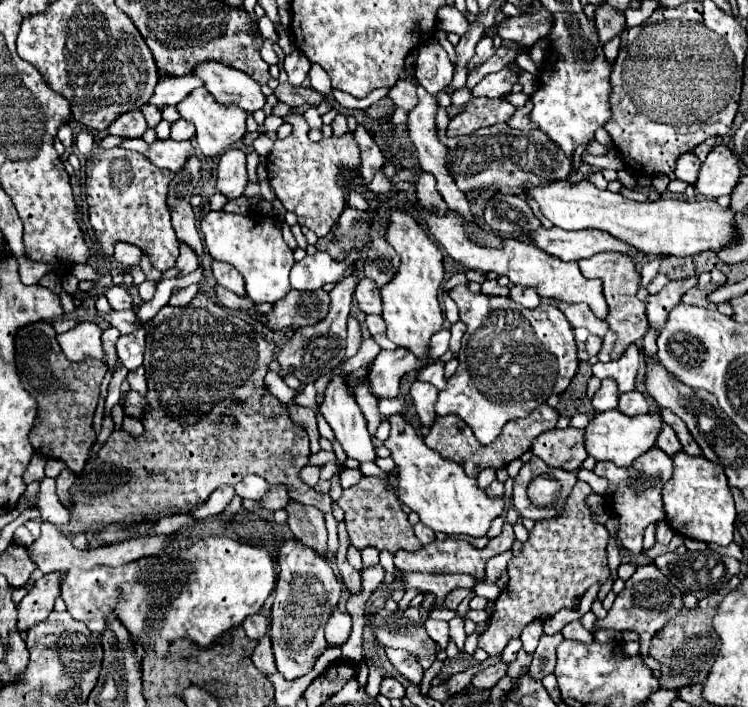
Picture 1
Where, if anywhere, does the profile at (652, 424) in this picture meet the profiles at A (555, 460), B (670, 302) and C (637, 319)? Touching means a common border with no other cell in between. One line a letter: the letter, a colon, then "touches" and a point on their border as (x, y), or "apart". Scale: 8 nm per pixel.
A: touches (583, 443)
B: apart
C: apart

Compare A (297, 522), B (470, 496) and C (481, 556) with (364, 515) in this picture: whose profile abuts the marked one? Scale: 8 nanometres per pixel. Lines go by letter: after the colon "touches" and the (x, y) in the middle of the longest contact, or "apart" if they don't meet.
A: apart
B: touches (398, 497)
C: touches (408, 550)

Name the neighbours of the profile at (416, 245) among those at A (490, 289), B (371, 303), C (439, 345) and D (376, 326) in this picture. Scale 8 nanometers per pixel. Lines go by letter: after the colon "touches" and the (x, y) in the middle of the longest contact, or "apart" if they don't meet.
A: apart
B: touches (381, 301)
C: touches (431, 343)
D: touches (384, 323)

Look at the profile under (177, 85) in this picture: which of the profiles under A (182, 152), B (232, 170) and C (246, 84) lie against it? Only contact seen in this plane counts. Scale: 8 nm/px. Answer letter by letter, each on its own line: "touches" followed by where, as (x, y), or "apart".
A: apart
B: apart
C: touches (197, 78)

